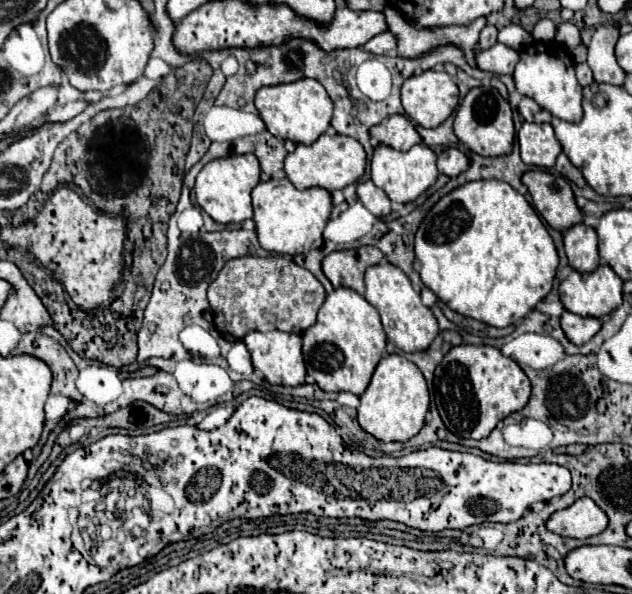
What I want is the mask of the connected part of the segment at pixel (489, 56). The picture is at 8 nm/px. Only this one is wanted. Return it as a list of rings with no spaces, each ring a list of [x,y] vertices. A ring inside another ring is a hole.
[[[496,44],[488,50],[480,50],[476,54],[476,60],[478,60],[480,70],[486,70],[492,74],[512,74],[514,66],[520,60],[520,54],[514,48],[508,48],[504,44]]]

